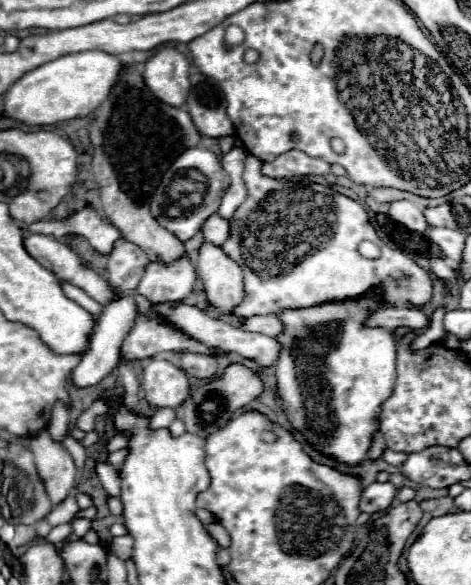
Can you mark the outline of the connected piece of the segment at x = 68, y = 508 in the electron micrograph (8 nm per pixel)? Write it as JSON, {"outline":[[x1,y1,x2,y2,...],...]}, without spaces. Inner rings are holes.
{"outline":[[70,494,64,502,60,502,56,508,52,508,52,512,46,516,46,520,48,520,52,526,66,524,66,522,70,522,70,520,76,516,78,510,80,510,80,506,78,506,76,498]]}

